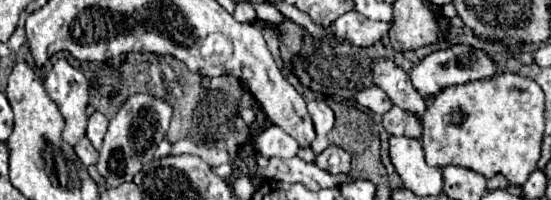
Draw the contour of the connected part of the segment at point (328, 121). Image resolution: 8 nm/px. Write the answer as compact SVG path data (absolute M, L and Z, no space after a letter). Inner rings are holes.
M310 100L308 102L308 112L312 116L312 122L314 122L314 130L316 130L316 140L312 142L312 150L314 154L320 154L322 150L328 148L328 132L332 130L334 126L334 112L332 108L322 102L322 100Z

